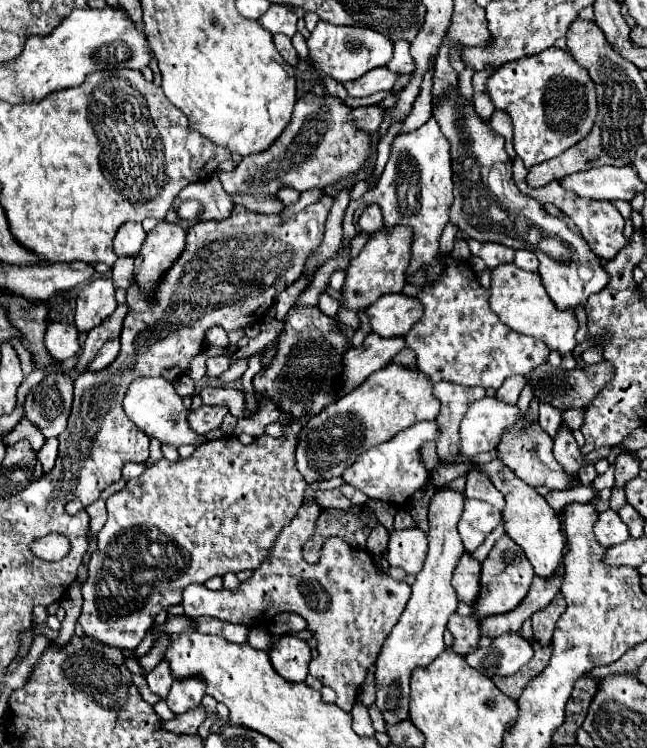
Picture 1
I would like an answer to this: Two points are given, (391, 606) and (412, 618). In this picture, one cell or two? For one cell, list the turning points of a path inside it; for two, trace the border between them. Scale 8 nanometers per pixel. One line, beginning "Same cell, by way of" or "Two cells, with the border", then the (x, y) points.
Two cells, with the border (375, 664), (385, 639), (389, 636), (391, 629), (398, 623), (406, 604), (409, 602), (412, 587)

